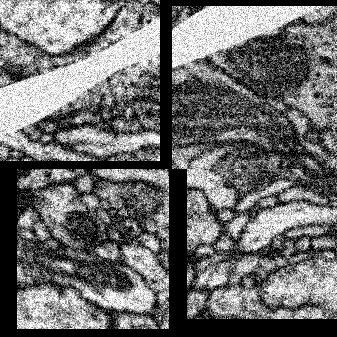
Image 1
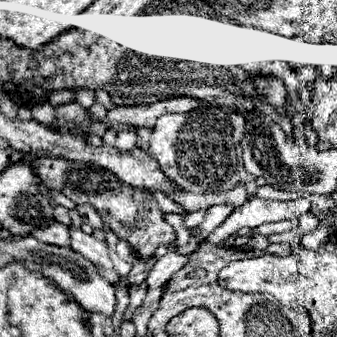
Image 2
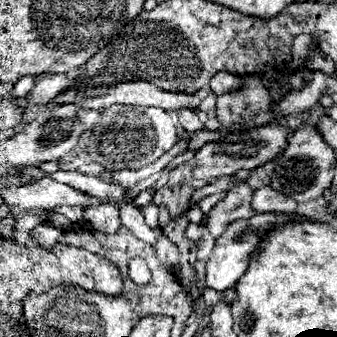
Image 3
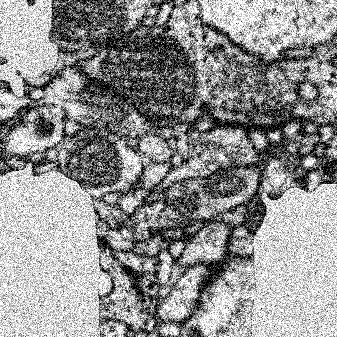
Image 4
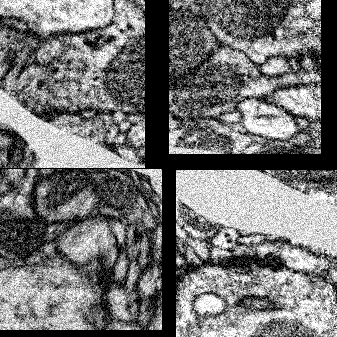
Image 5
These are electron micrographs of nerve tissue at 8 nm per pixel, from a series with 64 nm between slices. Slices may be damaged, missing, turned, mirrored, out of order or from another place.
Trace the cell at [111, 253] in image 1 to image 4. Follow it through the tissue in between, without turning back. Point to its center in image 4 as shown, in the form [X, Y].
[243, 242]

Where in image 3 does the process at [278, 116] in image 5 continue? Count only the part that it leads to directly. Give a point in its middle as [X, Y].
[44, 141]

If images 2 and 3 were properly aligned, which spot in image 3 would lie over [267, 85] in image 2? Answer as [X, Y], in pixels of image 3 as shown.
[40, 94]

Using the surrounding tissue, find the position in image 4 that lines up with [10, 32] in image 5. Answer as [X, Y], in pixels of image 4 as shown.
[297, 61]

